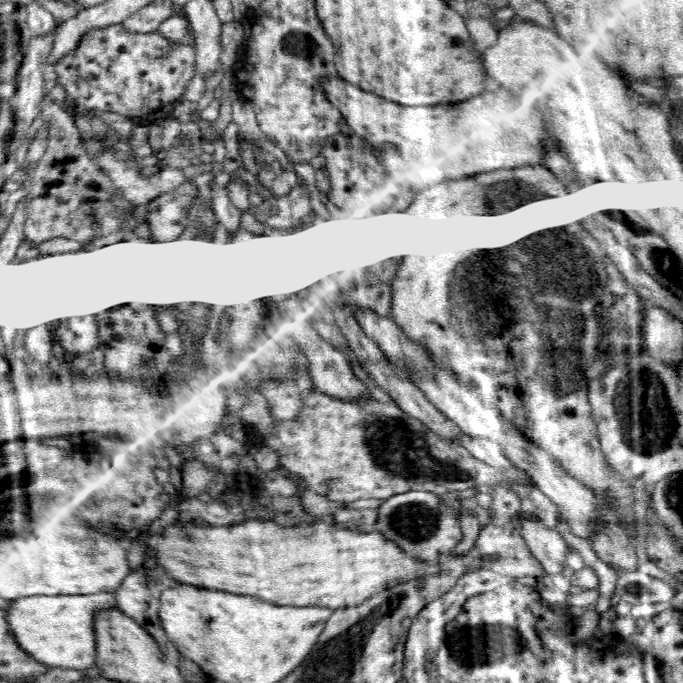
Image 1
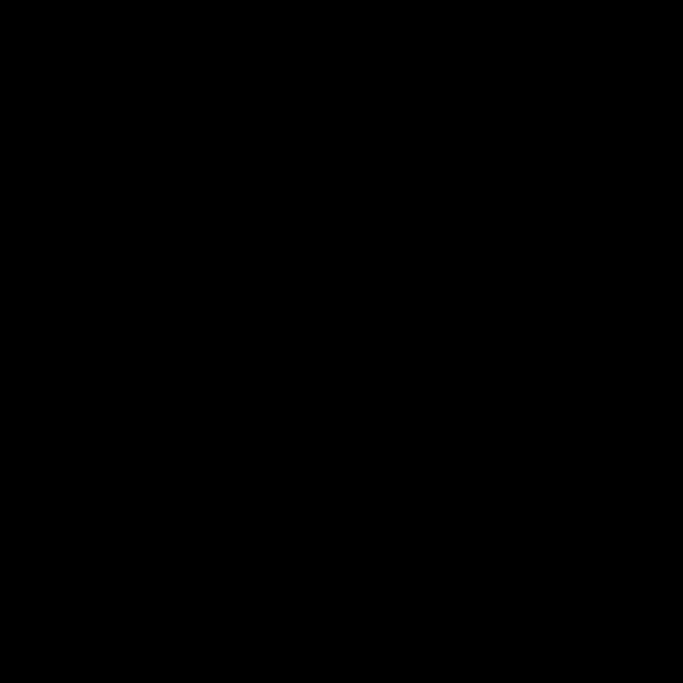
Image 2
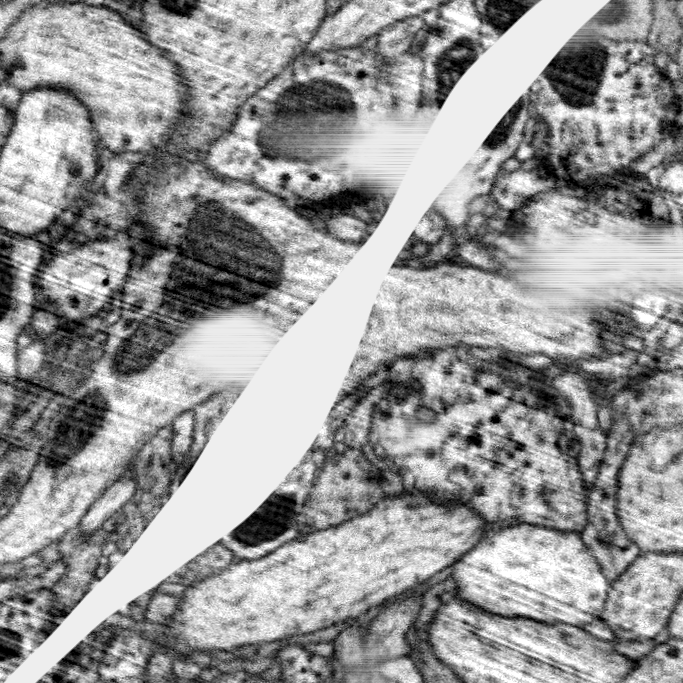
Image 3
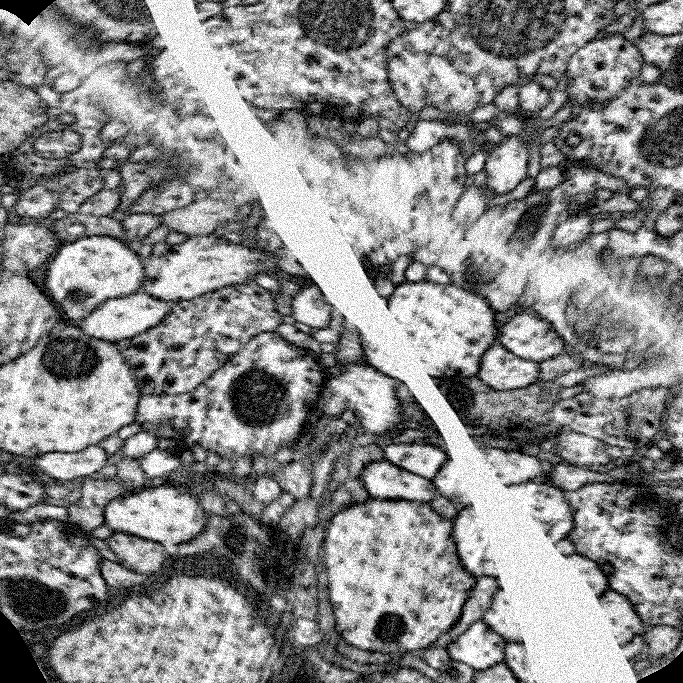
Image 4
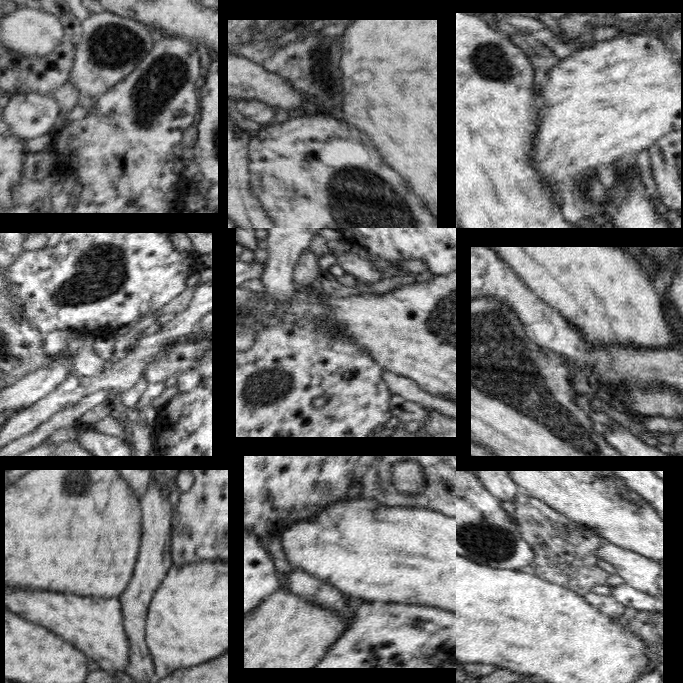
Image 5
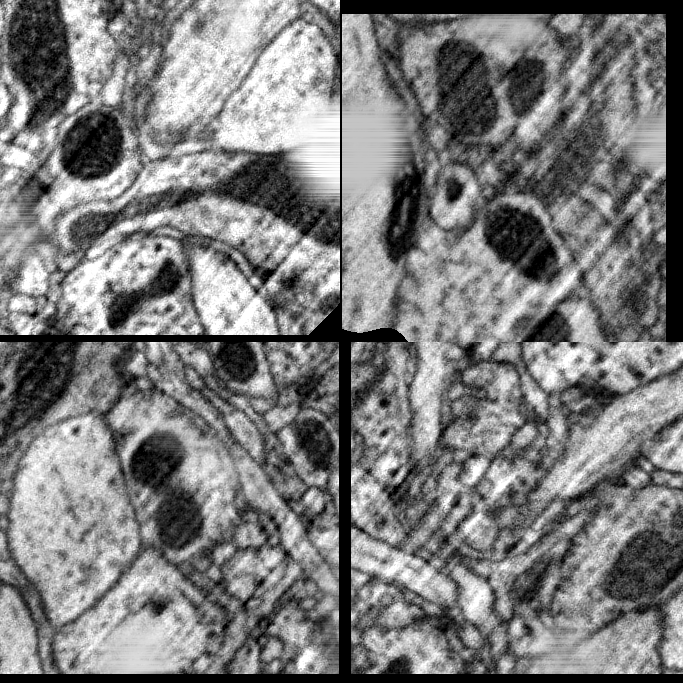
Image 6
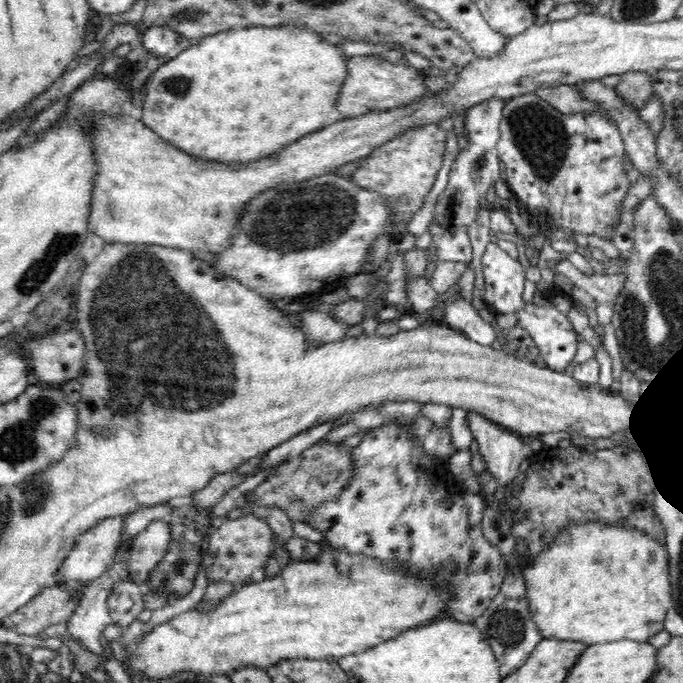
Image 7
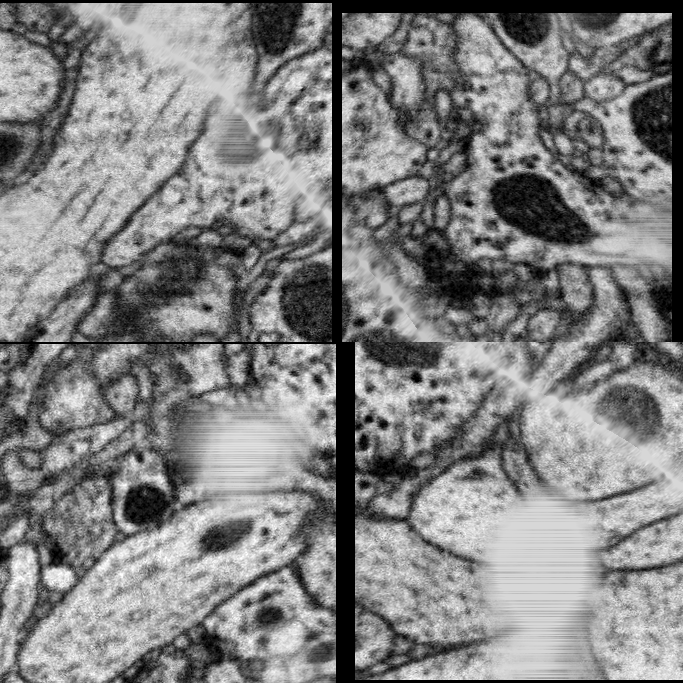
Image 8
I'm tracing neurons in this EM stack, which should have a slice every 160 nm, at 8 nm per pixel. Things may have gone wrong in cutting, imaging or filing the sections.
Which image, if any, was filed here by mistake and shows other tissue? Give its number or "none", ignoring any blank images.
4

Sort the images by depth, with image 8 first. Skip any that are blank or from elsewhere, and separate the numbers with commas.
8, 5, 3, 7, 1, 6

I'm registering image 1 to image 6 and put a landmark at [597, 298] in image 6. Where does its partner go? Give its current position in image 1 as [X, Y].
[621, 501]

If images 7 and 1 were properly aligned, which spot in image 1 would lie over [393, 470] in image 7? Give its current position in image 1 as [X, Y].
[283, 461]

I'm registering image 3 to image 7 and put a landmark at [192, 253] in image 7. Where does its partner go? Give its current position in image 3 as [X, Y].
[218, 156]

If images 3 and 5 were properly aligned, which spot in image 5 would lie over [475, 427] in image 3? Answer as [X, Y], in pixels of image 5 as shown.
[269, 423]

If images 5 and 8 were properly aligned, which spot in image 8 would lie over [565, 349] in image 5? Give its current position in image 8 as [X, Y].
[84, 267]

